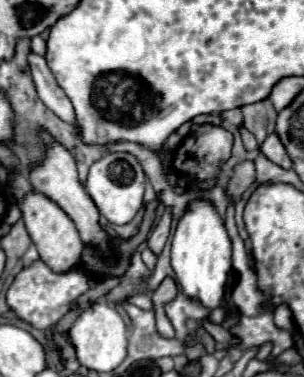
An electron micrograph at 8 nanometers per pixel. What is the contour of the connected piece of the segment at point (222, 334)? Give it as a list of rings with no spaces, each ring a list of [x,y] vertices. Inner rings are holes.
[[[204,321],[202,325],[204,325],[204,329],[206,329],[218,343],[232,343],[232,345],[238,345],[238,343],[240,343],[238,337],[230,335],[230,331],[226,331],[226,329],[220,327],[220,325],[212,325],[212,323],[208,323],[208,321]]]

